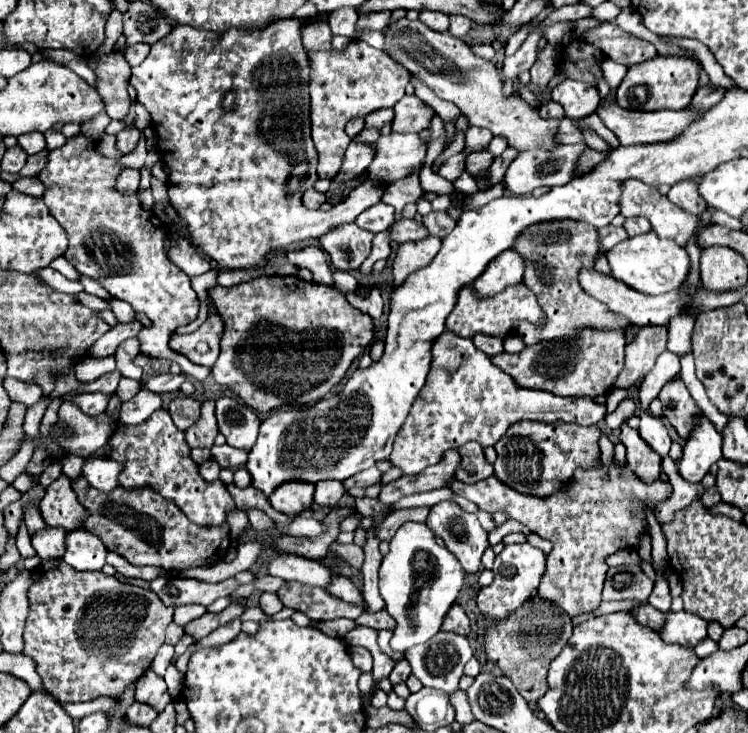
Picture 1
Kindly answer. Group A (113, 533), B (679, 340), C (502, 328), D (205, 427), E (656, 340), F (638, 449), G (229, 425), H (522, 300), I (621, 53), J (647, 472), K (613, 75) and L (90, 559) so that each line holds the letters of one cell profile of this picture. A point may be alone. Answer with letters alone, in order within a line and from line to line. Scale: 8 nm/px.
A
B
C H
D
E
F J
G
I
K
L

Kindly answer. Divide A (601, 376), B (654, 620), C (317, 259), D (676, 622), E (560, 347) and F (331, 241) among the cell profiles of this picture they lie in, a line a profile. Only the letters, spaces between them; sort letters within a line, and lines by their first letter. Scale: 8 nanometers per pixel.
A E
B
C
D
F

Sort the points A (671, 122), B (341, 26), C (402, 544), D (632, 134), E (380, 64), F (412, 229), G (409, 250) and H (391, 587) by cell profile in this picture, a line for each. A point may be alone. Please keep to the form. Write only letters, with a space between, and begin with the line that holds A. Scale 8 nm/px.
A D
B
C H
E
F
G

